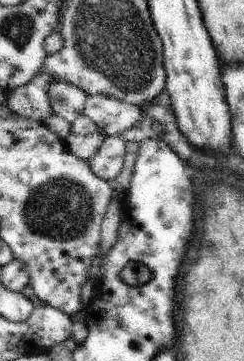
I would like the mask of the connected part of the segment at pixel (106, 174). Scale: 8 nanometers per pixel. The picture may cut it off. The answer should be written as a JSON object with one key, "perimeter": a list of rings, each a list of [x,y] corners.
{"perimeter":[[[106,136],[98,154],[88,161],[96,177],[111,182],[122,172],[127,155],[127,142],[121,136]]]}

